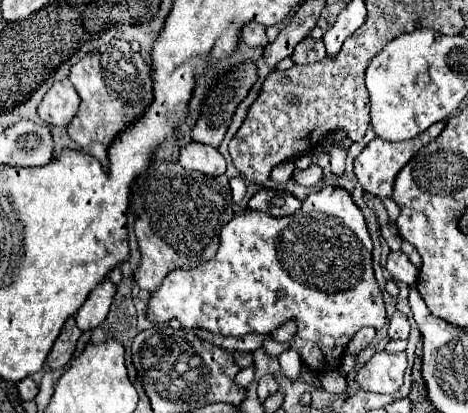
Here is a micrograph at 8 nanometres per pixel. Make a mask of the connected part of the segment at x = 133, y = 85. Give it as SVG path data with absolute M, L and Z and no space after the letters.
M115 39L115 47L87 53L79 63L71 67L71 83L77 89L81 97L81 105L77 115L67 127L69 137L81 145L81 149L93 157L97 157L103 165L103 169L109 169L107 151L113 143L113 139L127 129L129 125L139 119L145 109L153 103L153 81L151 81L151 69L141 57L141 53L135 53L127 41Z

